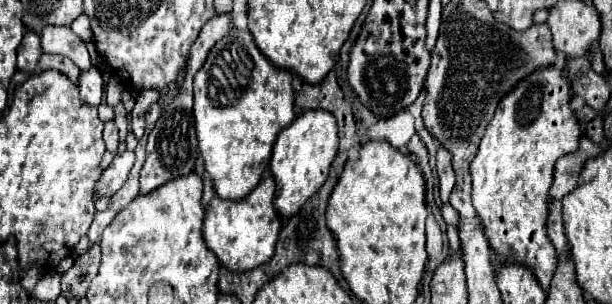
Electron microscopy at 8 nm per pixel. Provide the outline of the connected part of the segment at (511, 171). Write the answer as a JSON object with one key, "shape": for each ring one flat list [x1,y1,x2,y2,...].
{"shape":[[553,64,543,66,531,72,527,78,519,80,519,84,507,92,501,102,497,104,495,116,491,118,481,144,479,152,471,162,471,178,473,178,473,206,477,216,483,222,485,236,491,248,507,258,507,262,525,264,533,270,535,278,539,280,541,288,549,288,551,278,557,270,557,252,549,238,545,236,545,214,547,208,547,192,553,180,553,166,557,158,571,154,577,150,581,136,579,122,575,112,571,110,571,82,565,68,555,68]]}

